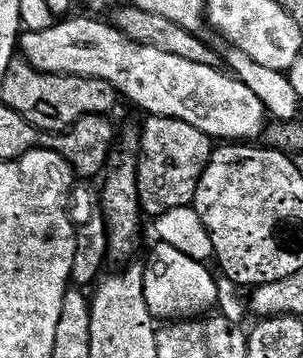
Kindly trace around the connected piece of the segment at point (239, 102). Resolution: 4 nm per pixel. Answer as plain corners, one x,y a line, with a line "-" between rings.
66,17
64,20
54,21
51,28
43,28
43,32
22,33
19,43
20,57
30,62
36,70
45,74
70,74
76,78
93,78
103,80
115,88
122,99
134,102
146,115
155,118
174,118
191,124
191,128
199,128
209,138
221,140
225,134
225,126
237,126
242,139
255,140
262,135
267,125
265,106
232,73
224,69
216,70
204,64
195,64
190,60
183,60
180,56
173,56
162,49
144,46
143,43
132,42
109,22
103,23
93,18

